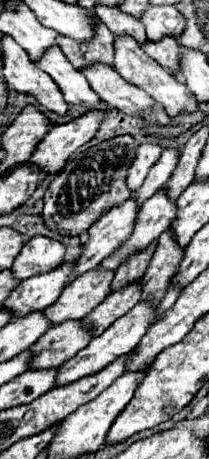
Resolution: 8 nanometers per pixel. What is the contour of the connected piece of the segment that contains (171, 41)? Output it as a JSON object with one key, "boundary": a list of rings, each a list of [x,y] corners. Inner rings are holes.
{"boundary":[[[163,36],[157,42],[145,40],[145,44],[141,44],[141,48],[145,50],[145,54],[149,54],[155,62],[159,62],[161,66],[169,68],[171,74],[179,72],[179,48],[177,48],[177,40],[171,36]]]}

